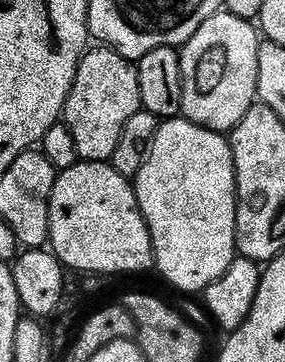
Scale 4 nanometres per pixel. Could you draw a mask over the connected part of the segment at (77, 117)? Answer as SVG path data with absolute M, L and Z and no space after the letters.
M90 46L78 59L72 86L62 107L61 123L68 126L76 154L80 160L109 161L124 122L142 107L137 67L122 57L114 48Z

